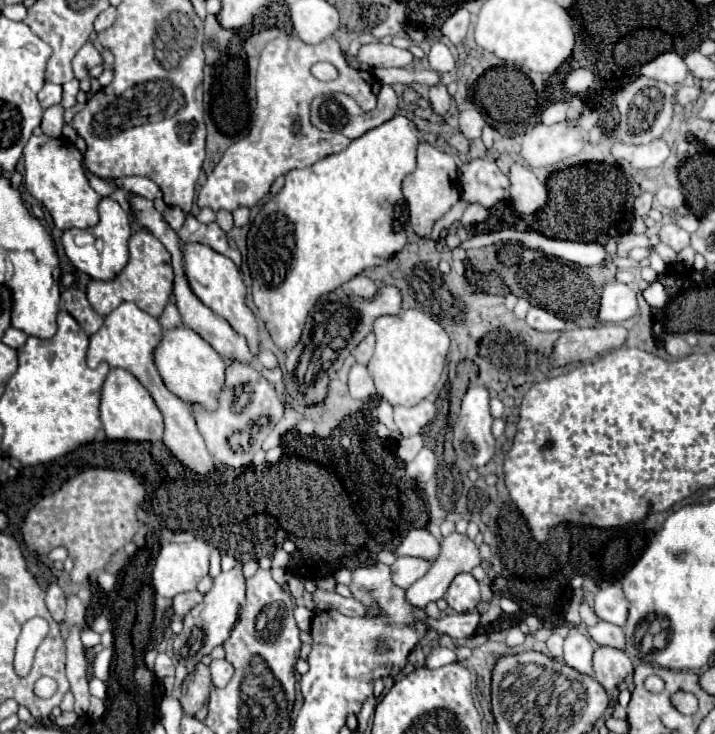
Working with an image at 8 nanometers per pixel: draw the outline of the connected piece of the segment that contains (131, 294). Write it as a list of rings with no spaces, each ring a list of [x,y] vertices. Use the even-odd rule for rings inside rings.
[[[140,230],[132,234],[130,238],[130,260],[124,266],[124,270],[114,280],[108,280],[108,282],[90,280],[86,288],[86,296],[88,296],[90,306],[100,316],[108,316],[122,302],[134,302],[140,310],[158,318],[172,296],[172,276],[174,272],[172,272],[168,250],[162,246],[162,242],[152,232]]]

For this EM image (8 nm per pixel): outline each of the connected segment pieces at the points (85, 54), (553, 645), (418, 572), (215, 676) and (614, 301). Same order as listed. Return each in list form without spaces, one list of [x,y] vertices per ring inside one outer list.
[[[92,32],[92,34],[90,34],[88,42],[78,50],[78,54],[76,54],[76,56],[74,56],[74,60],[72,60],[74,76],[76,76],[78,80],[88,78],[88,70],[90,70],[92,66],[104,64],[100,50],[94,46],[94,40],[96,40],[96,32]]]
[[[554,634],[546,640],[546,646],[548,646],[552,658],[562,658],[562,642],[564,642],[564,638],[560,634]]]
[[[396,558],[396,562],[390,566],[392,572],[392,582],[400,588],[408,588],[412,586],[420,576],[424,576],[424,572],[428,572],[432,564],[428,564],[428,560],[416,560],[416,558]]]
[[[212,660],[210,672],[212,672],[212,684],[216,688],[224,688],[230,682],[230,678],[232,678],[234,668],[226,660]]]
[[[612,282],[606,284],[602,290],[602,300],[600,300],[600,322],[604,324],[620,324],[638,314],[638,302],[636,302],[636,292],[630,290],[622,282]]]

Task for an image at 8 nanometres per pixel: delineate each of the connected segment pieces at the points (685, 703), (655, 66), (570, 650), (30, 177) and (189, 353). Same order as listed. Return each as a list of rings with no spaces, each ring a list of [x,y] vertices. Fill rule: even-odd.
[[[678,692],[676,696],[672,696],[672,704],[674,704],[682,714],[692,714],[692,698],[690,698],[690,694]]]
[[[664,52],[664,56],[656,56],[656,60],[644,64],[644,68],[640,68],[640,74],[676,86],[686,80],[688,68],[682,56],[678,56],[676,52]]]
[[[572,630],[564,642],[564,662],[580,674],[592,676],[594,642],[580,630]]]
[[[40,134],[28,140],[22,154],[24,186],[38,202],[42,202],[48,208],[56,228],[92,228],[92,224],[96,224],[96,204],[100,202],[100,196],[92,190],[80,166],[82,154],[78,152],[78,148],[66,140]]]
[[[186,326],[166,330],[154,350],[154,364],[172,394],[188,404],[202,404],[208,410],[216,408],[218,394],[224,386],[224,360],[200,334]]]

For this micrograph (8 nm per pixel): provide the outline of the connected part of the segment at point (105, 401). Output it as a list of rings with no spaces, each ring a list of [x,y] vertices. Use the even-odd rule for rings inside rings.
[[[112,368],[106,376],[102,388],[102,404],[100,418],[104,424],[104,432],[110,440],[134,440],[134,442],[158,442],[162,440],[164,422],[162,414],[150,396],[150,392],[138,382],[134,374],[124,368]]]

